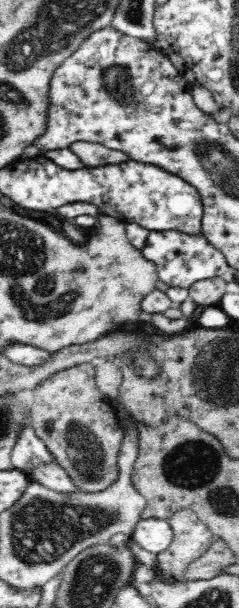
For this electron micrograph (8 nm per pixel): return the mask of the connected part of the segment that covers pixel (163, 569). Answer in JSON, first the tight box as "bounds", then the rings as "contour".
{"bounds":[155,509,215,584],"contour":[[[181,509],[175,511],[171,518],[167,519],[173,531],[173,542],[171,542],[167,550],[163,553],[156,554],[158,564],[155,565],[155,572],[160,582],[167,584],[185,584],[191,582],[185,580],[187,567],[213,544],[215,540],[214,534],[208,529],[208,526],[195,514],[195,511],[189,509]]]}

